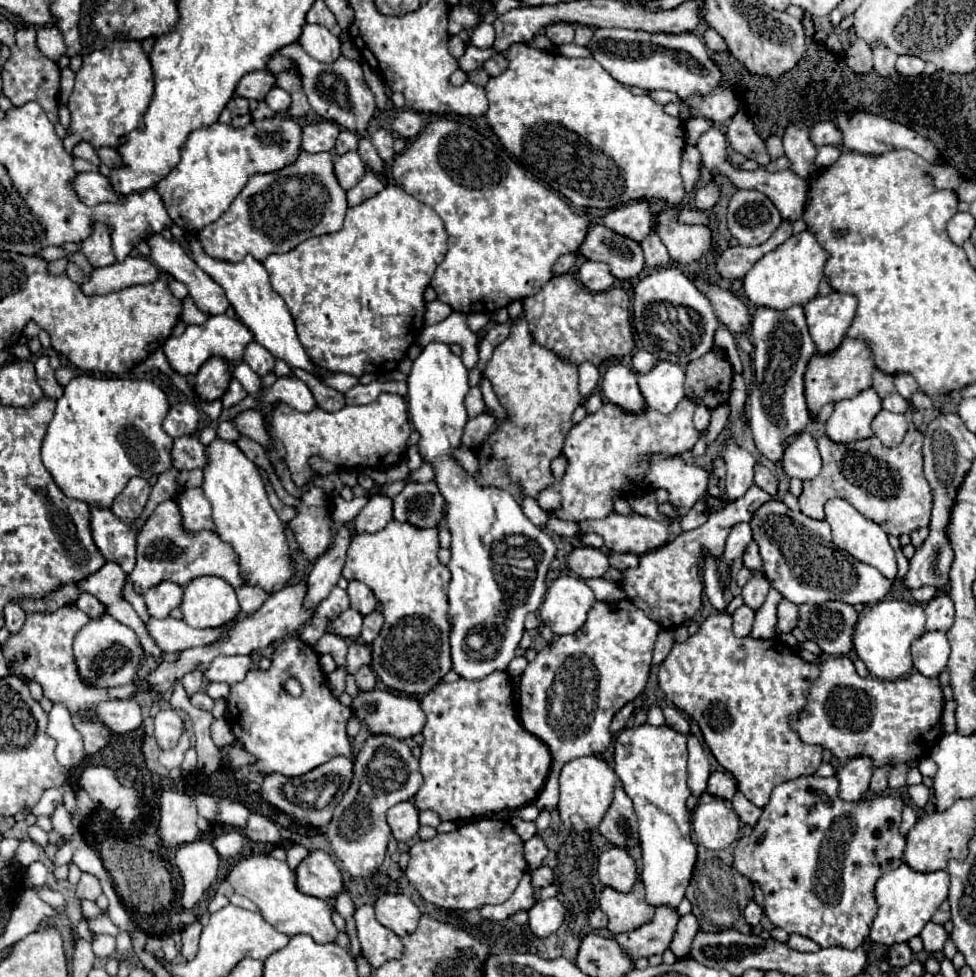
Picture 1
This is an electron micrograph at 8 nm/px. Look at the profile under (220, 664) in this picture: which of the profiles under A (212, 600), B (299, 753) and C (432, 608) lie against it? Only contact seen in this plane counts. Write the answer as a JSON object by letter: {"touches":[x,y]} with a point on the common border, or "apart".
{"A":"apart","B":{"touches":[244,677]},"C":"apart"}

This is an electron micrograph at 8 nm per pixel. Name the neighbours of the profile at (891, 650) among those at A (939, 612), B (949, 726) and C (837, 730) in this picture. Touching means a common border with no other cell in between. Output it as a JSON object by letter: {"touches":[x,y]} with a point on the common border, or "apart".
{"A":{"touches":[925,617]},"B":"apart","C":{"touches":[890,679]}}

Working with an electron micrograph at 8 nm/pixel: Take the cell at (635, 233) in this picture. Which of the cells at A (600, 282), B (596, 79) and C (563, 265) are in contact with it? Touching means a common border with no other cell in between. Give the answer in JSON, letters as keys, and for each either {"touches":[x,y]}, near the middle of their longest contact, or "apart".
{"A":"apart","B":{"touches":[630,202]},"C":"apart"}

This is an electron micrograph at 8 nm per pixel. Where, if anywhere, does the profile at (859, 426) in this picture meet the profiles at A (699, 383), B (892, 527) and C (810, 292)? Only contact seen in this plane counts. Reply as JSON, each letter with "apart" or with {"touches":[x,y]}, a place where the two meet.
{"A":"apart","B":{"touches":[848,442]},"C":"apart"}

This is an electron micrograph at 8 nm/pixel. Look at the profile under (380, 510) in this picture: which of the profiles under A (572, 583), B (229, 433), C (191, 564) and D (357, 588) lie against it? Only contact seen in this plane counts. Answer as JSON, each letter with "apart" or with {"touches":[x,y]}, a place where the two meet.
{"A":"apart","B":"apart","C":"apart","D":"apart"}

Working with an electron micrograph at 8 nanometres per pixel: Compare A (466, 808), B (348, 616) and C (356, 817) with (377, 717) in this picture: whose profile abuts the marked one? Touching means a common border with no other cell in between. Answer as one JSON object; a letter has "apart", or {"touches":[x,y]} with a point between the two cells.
{"A":{"touches":[424,713]},"B":"apart","C":{"touches":[389,734]}}

